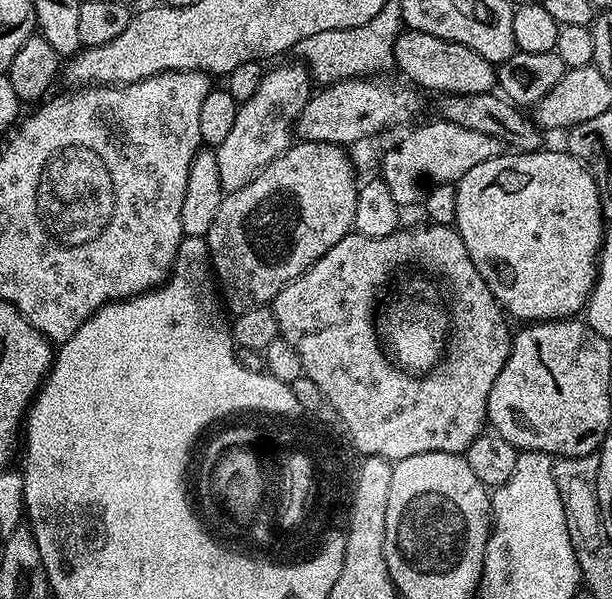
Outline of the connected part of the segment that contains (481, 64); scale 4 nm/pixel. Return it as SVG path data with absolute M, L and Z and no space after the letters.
M401 32L396 40L394 67L403 71L402 79L410 82L416 89L428 88L431 92L439 92L438 94L481 94L492 91L497 84L496 65L481 58L477 50L469 50L469 46L461 46L461 42L437 38L424 32Z

